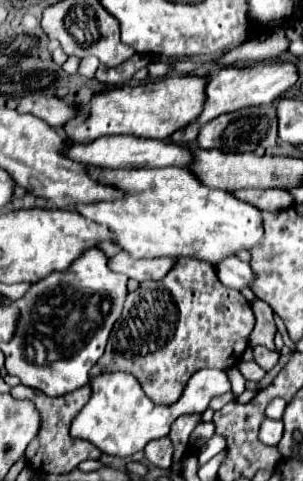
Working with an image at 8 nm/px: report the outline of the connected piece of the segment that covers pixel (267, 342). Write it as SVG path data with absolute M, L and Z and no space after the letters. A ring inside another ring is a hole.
M253 301L251 309L255 313L255 329L249 337L249 345L265 345L267 349L276 351L274 337L277 329L275 329L271 307L263 301Z

